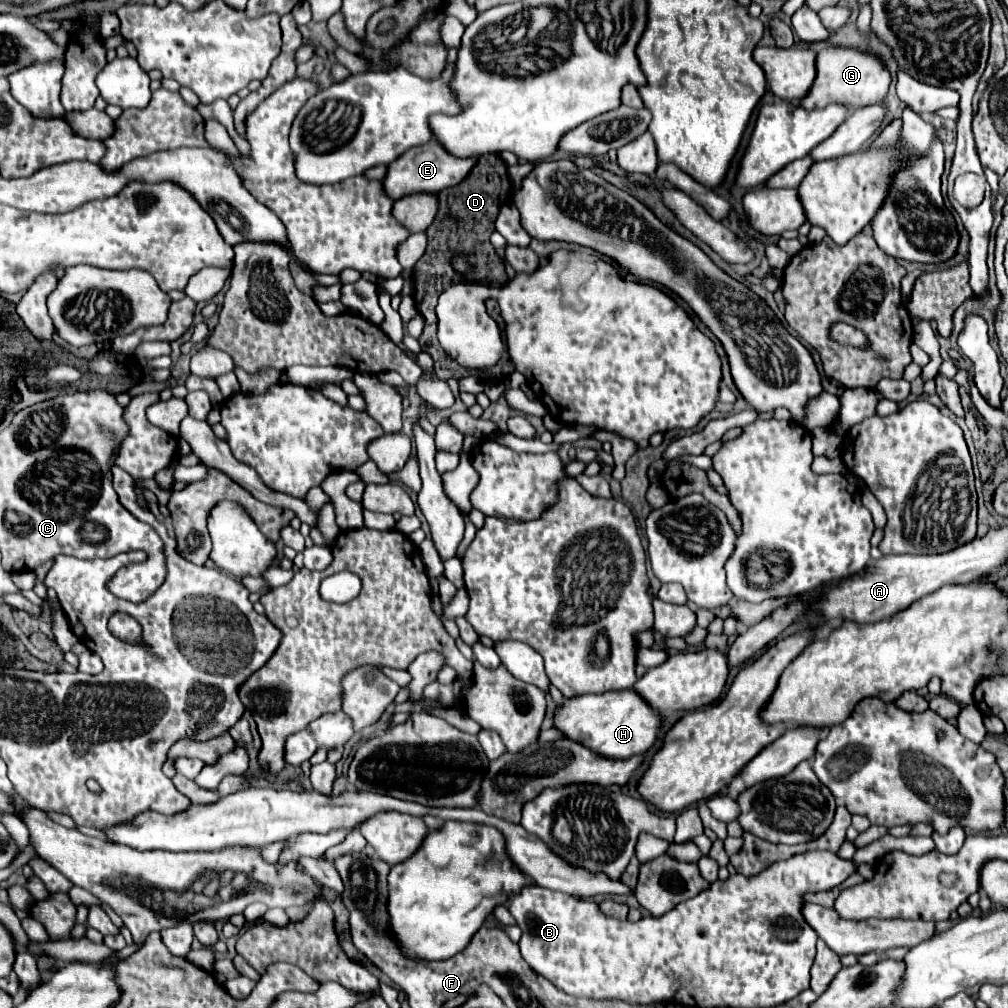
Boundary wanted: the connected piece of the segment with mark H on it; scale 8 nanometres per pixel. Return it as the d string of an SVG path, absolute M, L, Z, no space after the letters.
M630 687L566 701L564 707L558 707L554 713L554 727L564 731L568 739L580 741L602 757L626 759L638 753L646 753L656 743L658 729L662 727L662 715L650 707L636 689Z

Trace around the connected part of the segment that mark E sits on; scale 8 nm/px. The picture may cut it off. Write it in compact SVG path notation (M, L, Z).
M432 139L430 143L408 149L406 153L402 153L396 161L392 161L388 165L388 173L386 173L386 179L384 179L384 189L394 199L404 197L406 193L418 193L418 191L440 193L442 189L458 185L474 169L476 161L478 161L478 157L462 159L462 157L450 155L438 141Z

